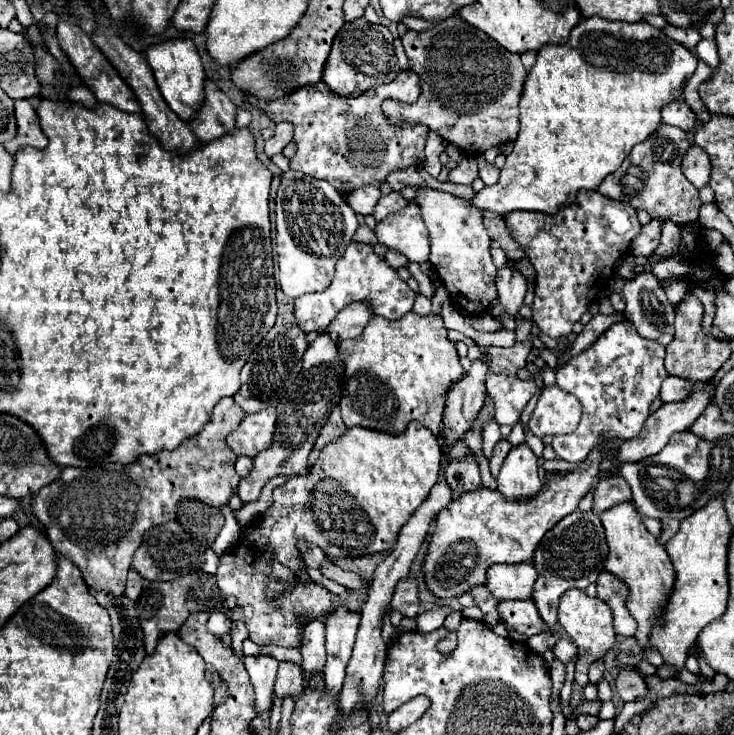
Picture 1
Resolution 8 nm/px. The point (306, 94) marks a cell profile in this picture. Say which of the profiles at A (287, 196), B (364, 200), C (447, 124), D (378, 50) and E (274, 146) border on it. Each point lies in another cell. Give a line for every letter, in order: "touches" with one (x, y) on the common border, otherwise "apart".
A: touches (320, 179)
B: touches (360, 188)
C: touches (406, 104)
D: touches (362, 92)
E: touches (293, 126)

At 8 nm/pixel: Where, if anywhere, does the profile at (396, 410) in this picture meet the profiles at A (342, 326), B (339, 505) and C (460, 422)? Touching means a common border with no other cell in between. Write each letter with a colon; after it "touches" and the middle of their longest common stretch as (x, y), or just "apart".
A: touches (359, 335)
B: touches (397, 433)
C: touches (444, 400)

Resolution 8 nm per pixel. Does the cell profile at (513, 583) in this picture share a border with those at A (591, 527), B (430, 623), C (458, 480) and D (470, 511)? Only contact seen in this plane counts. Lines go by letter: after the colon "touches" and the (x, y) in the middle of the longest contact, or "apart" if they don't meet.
A: touches (535, 579)
B: apart
C: apart
D: touches (503, 563)

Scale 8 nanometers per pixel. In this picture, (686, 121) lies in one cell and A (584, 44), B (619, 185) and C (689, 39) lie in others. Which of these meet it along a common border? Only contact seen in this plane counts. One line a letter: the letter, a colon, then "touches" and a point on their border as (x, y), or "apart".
A: touches (665, 105)
B: touches (674, 125)
C: apart

